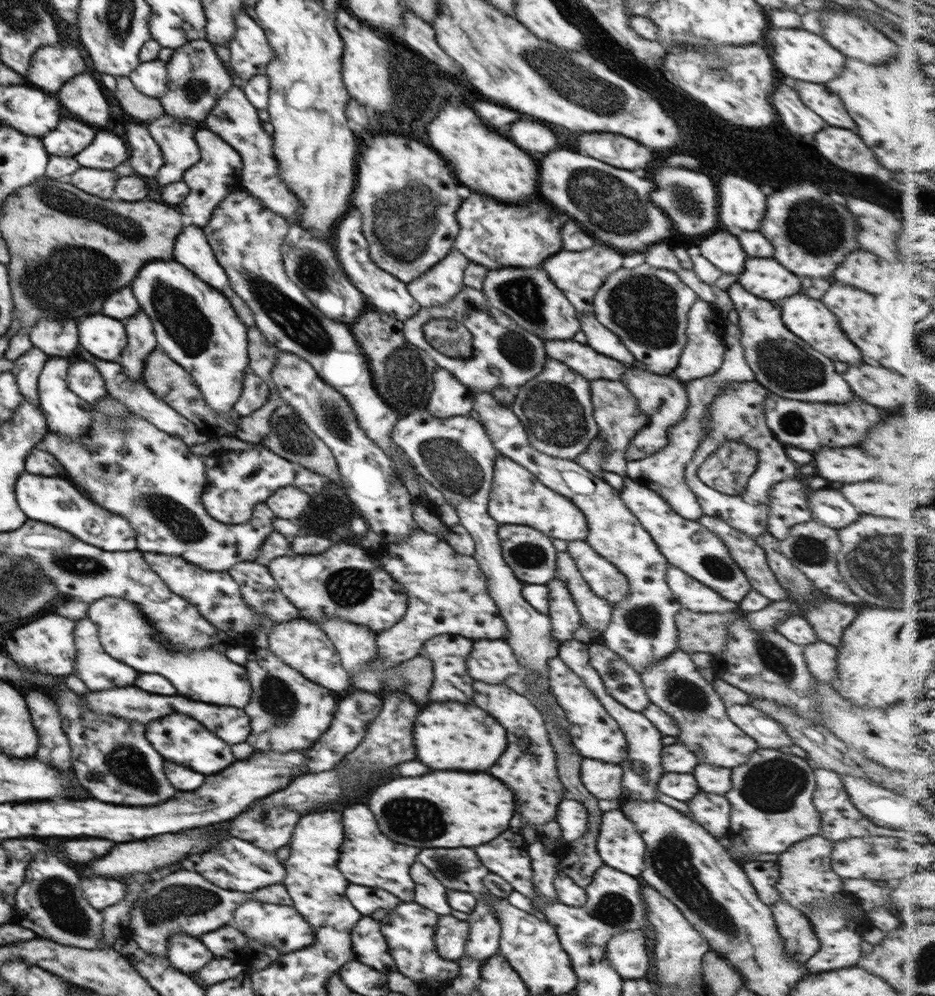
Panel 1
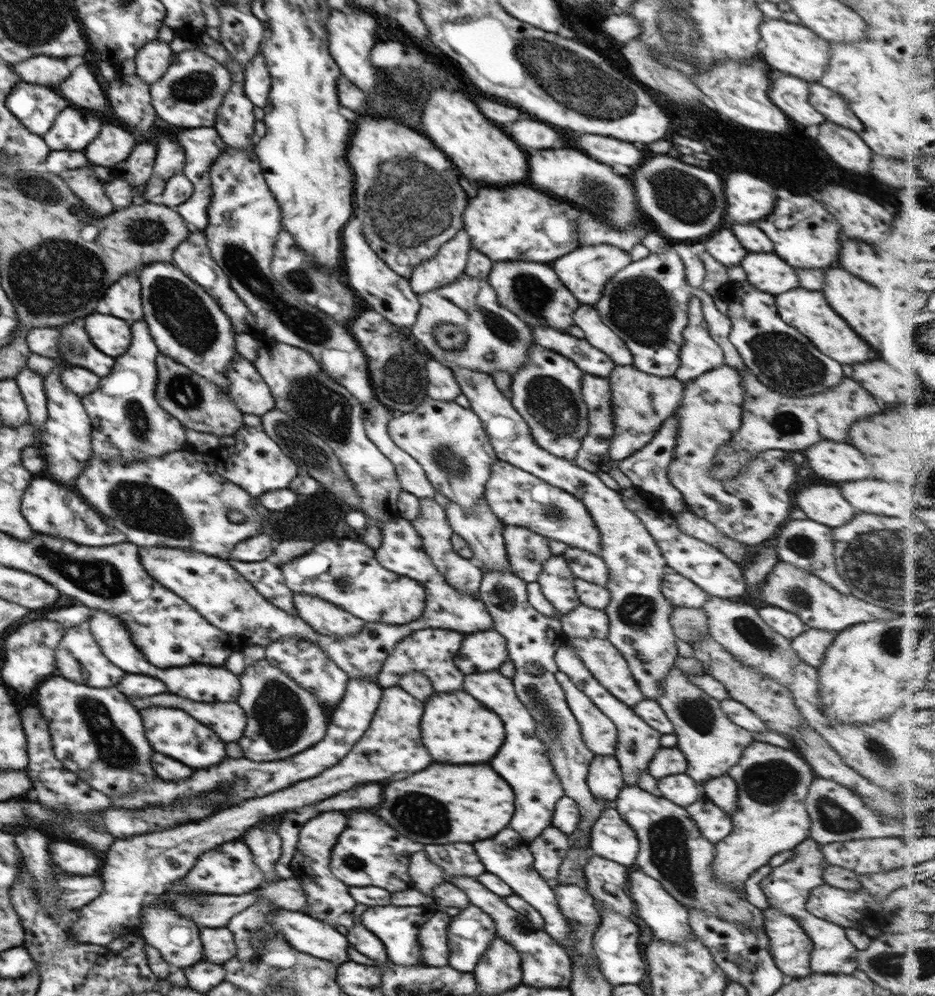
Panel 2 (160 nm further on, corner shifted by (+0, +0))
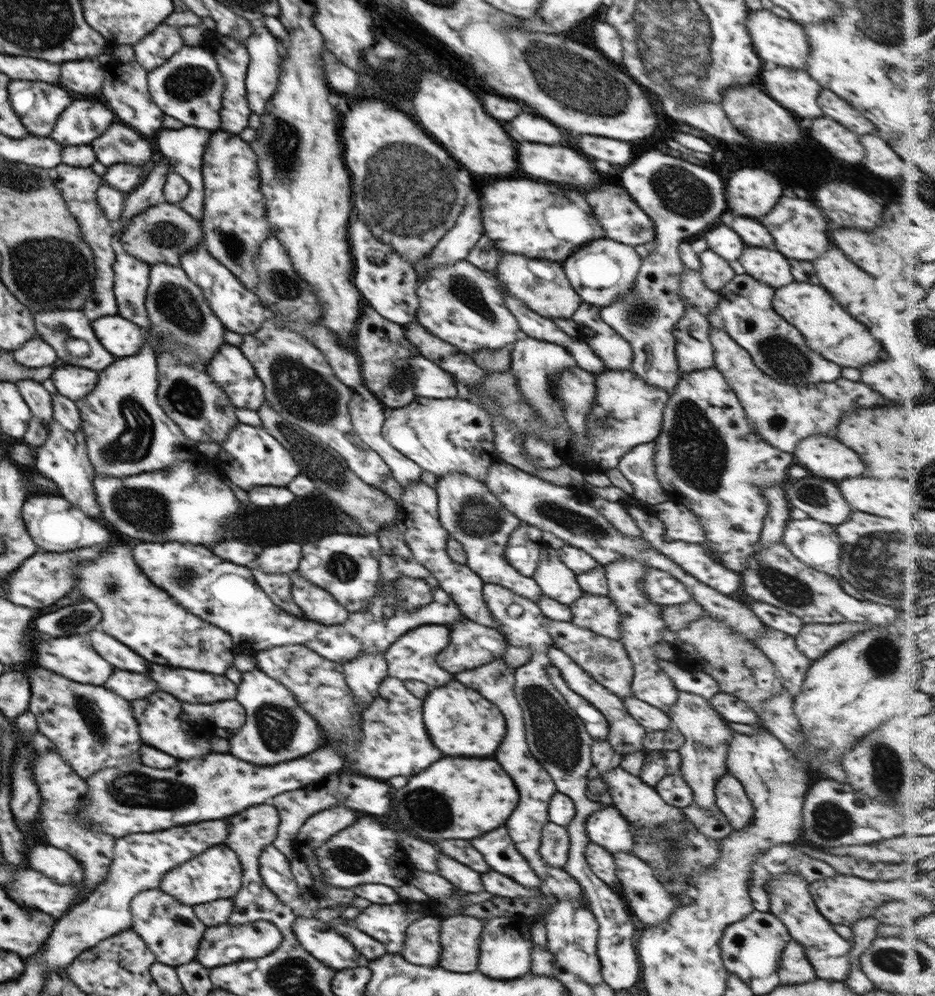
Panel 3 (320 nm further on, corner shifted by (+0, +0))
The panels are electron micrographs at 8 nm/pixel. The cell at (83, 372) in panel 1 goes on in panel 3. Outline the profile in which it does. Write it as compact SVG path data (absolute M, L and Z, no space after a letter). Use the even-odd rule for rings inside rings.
M66 364L54 369L51 379L58 393L77 401L94 390L99 379L99 372Z

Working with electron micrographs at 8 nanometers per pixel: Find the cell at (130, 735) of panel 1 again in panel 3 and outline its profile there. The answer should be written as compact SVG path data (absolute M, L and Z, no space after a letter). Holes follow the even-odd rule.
M28 668L31 696L29 712L36 715L39 733L52 740L62 758L68 762L80 776L85 779L97 770L120 766L124 763L140 761L140 746L144 746L142 738L138 736L138 726L134 716L130 714L130 702L120 698L118 694L110 692L103 686L93 686L62 678L51 670L44 668Z

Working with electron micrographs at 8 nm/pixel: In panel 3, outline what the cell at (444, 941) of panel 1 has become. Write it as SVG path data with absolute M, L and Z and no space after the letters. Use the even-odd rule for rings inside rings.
M420 917L406 930L402 956L418 966L436 966L442 952L438 934L440 920L437 917Z

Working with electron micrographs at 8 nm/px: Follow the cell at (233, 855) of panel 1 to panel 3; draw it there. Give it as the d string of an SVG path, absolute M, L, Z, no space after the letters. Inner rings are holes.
M218 844L218 846L212 846L206 852L198 854L196 858L180 864L178 868L170 870L162 878L159 887L166 894L172 894L178 902L194 906L194 904L204 904L204 902L212 902L212 900L236 896L236 892L242 886L240 878L242 878L242 866L238 862L238 856L228 846Z

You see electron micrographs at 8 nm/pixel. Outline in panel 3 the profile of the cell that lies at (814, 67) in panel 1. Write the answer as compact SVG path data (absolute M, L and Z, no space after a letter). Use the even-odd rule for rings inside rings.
M767 9L750 10L745 22L755 53L762 58L762 62L770 60L778 66L794 69L804 69L809 55L810 43L802 24L774 15Z

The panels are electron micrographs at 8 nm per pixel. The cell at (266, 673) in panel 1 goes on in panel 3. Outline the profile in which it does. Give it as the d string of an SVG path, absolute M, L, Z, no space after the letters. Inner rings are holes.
M258 668L242 674L236 701L244 706L246 722L230 738L230 754L244 762L272 766L278 762L302 758L326 745L317 722L298 705L294 695L278 680L268 677Z

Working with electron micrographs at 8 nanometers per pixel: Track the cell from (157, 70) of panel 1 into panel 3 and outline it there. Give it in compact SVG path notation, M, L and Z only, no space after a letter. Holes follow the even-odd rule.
M164 22L142 37L133 49L140 66L151 71L162 66L171 56L174 56L182 45L184 41L181 28Z

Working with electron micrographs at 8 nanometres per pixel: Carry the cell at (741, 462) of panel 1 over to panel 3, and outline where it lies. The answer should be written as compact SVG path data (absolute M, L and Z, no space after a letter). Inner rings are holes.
M711 329L710 343L714 347L714 367L724 375L725 380L736 393L745 410L749 425L752 425L769 445L782 452L794 452L796 444L806 436L814 436L814 434L834 436L834 430L844 412L850 412L854 408L870 408L880 400L878 392L870 390L863 383L852 382L845 378L838 378L835 382L798 386L781 383L760 370L750 354L734 342L726 334L725 329ZM822 390L827 394L825 405L820 401Z

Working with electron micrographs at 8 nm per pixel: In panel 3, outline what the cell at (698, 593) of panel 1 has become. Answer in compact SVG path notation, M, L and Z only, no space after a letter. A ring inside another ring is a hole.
M652 567L645 570L641 589L652 602L662 607L684 604L692 599L686 587L675 576Z

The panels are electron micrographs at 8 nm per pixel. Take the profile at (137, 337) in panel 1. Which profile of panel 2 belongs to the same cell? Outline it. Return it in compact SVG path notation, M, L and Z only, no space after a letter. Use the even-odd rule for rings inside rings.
M137 320L131 323L130 332L132 343L128 350L116 358L112 370L106 377L99 380L98 393L81 397L83 407L86 409L90 422L91 430L91 451L93 456L105 462L134 462L135 460L147 460L151 456L162 456L174 450L186 450L185 426L168 414L164 407L159 405L156 400L157 385L157 366L156 357L160 350L152 340L148 325L144 320Z

